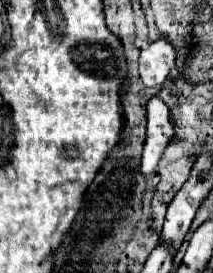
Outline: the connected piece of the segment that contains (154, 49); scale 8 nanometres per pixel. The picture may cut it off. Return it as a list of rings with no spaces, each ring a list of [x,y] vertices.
[[[159,38],[153,44],[149,44],[149,48],[141,50],[139,56],[139,76],[143,80],[145,86],[161,86],[165,82],[165,78],[169,76],[171,68],[175,66],[175,46],[165,40]]]

